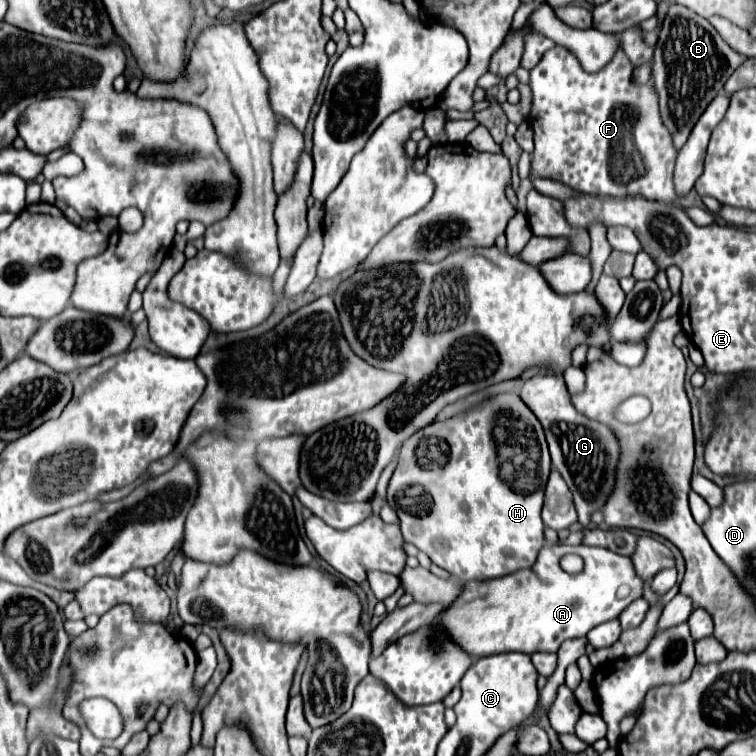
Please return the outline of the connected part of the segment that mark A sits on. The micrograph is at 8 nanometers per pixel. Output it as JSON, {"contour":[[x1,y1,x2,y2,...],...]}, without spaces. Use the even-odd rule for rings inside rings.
{"contour":[[544,545,530,569,516,571,504,579,486,583,466,583,460,597,440,619,448,635,470,651,472,657,492,653,556,653,566,639,586,637,586,633,610,619,616,619,632,601,644,595,644,581,636,575,630,557,616,555,604,547,588,545],[576,553,584,559,584,569,576,575,562,571,560,559]]}

